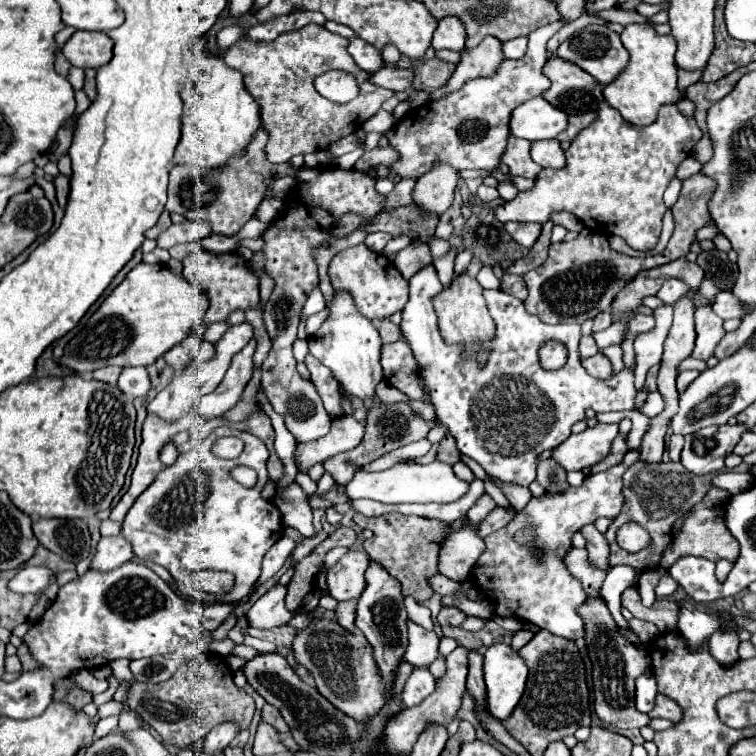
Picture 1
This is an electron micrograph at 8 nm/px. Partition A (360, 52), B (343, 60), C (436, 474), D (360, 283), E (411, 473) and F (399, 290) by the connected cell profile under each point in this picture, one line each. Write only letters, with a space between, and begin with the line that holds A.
A
B
C E
D F

